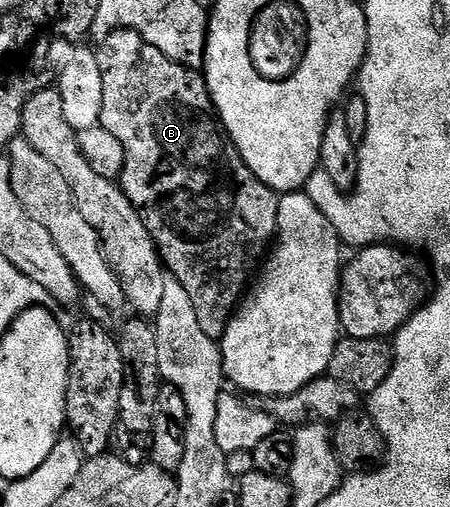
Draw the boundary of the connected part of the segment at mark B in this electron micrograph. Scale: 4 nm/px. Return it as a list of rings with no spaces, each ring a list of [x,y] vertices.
[[[118,28],[117,31],[111,32],[105,37],[98,45],[97,55],[101,66],[101,82],[103,83],[103,101],[101,102],[99,124],[105,130],[109,130],[109,134],[113,134],[121,142],[121,146],[125,146],[125,166],[121,175],[123,192],[141,214],[149,234],[155,239],[156,246],[159,247],[159,255],[163,257],[164,265],[170,275],[181,282],[181,286],[185,286],[189,290],[189,296],[193,298],[193,304],[197,310],[197,320],[201,322],[201,328],[205,330],[205,334],[209,334],[209,338],[213,338],[217,342],[222,341],[223,335],[227,332],[227,324],[235,315],[235,309],[240,303],[241,297],[248,291],[249,281],[252,279],[257,265],[264,259],[265,253],[272,247],[273,241],[276,239],[279,196],[265,182],[261,182],[257,178],[257,174],[253,174],[253,170],[249,170],[249,166],[235,149],[235,143],[227,135],[227,129],[223,127],[223,121],[220,120],[219,113],[215,111],[215,103],[211,100],[211,91],[207,89],[207,82],[202,71],[187,68],[184,64],[178,64],[177,61],[169,59],[165,54],[161,54],[161,50],[157,50],[157,46],[145,42],[145,38],[141,38],[141,34],[128,28]]]

